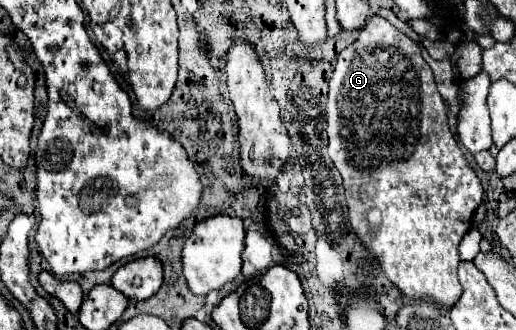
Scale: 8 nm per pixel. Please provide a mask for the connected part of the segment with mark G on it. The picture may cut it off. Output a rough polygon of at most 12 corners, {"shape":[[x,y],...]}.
{"shape":[[371,16],[325,118],[353,232],[451,310],[483,188],[421,48]]}

